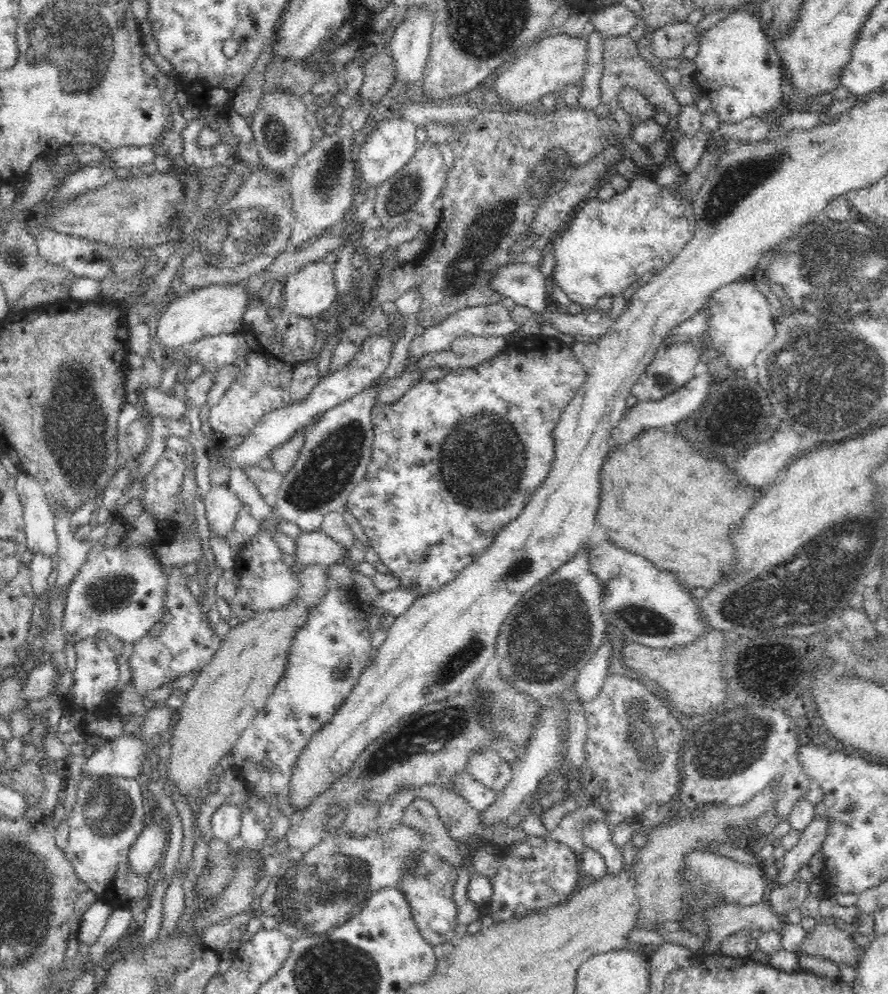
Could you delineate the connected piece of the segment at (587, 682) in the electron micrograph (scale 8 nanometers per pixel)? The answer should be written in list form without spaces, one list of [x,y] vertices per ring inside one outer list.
[[[604,640],[587,665],[578,673],[573,690],[575,690],[581,704],[590,702],[600,694],[608,676],[610,656],[612,656],[612,642]]]

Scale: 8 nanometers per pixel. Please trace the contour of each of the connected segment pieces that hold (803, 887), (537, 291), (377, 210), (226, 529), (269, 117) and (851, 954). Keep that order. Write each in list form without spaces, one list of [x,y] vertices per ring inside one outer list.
[[[794,880],[790,884],[775,885],[765,903],[777,915],[784,918],[792,910],[799,909],[808,896],[808,884],[804,881]]]
[[[515,262],[506,264],[490,278],[489,284],[494,291],[505,297],[510,296],[517,305],[529,308],[532,313],[551,309],[546,277],[539,266]]]
[[[427,140],[420,145],[412,160],[398,174],[376,187],[373,214],[380,219],[381,226],[392,230],[408,222],[415,222],[428,236],[432,236],[441,220],[441,215],[432,207],[432,203],[444,188],[448,172],[442,153],[434,143]]]
[[[226,484],[212,486],[203,502],[209,530],[228,540],[228,534],[234,528],[236,516],[244,503],[227,488]]]
[[[272,90],[272,92],[263,93],[259,107],[254,112],[251,123],[254,146],[261,160],[259,167],[265,166],[283,176],[287,175],[298,159],[316,142],[313,137],[313,128],[308,125],[304,117],[307,111],[306,104],[302,102],[301,96],[288,94],[285,90]]]
[[[826,920],[807,932],[798,954],[811,955],[813,959],[826,958],[838,965],[845,964],[856,969],[863,950],[854,942],[848,927],[841,929]]]

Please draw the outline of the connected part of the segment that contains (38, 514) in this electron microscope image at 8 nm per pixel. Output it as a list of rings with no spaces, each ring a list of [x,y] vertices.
[[[23,471],[15,477],[15,482],[23,506],[28,549],[32,553],[55,557],[59,545],[55,518],[42,484]]]

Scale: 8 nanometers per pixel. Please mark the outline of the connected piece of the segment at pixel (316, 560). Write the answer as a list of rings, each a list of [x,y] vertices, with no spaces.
[[[320,531],[302,532],[294,538],[297,568],[312,564],[329,566],[345,561],[347,549],[331,536]]]

